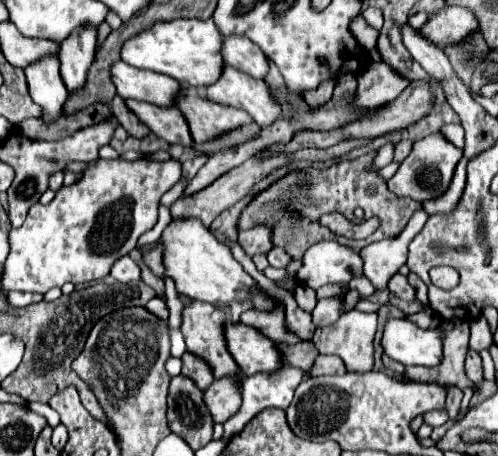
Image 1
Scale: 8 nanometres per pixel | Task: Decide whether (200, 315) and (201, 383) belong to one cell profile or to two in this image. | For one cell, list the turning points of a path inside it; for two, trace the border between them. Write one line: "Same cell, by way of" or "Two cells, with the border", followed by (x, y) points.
Two cells, with the border (186, 351), (203, 359), (209, 365), (214, 380)

